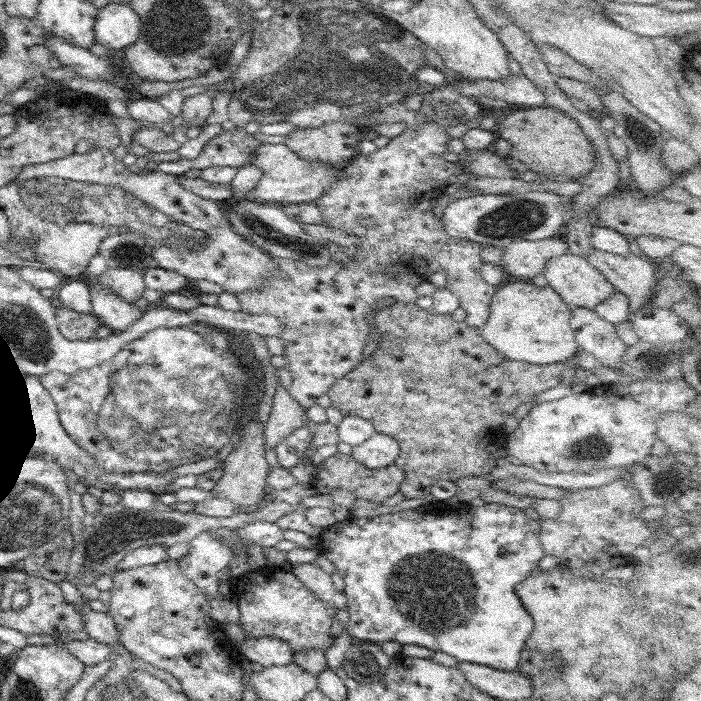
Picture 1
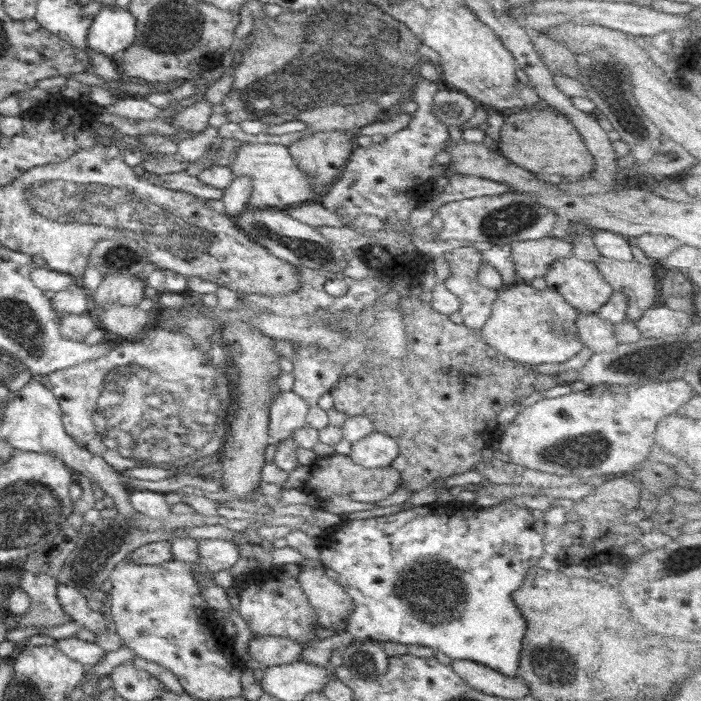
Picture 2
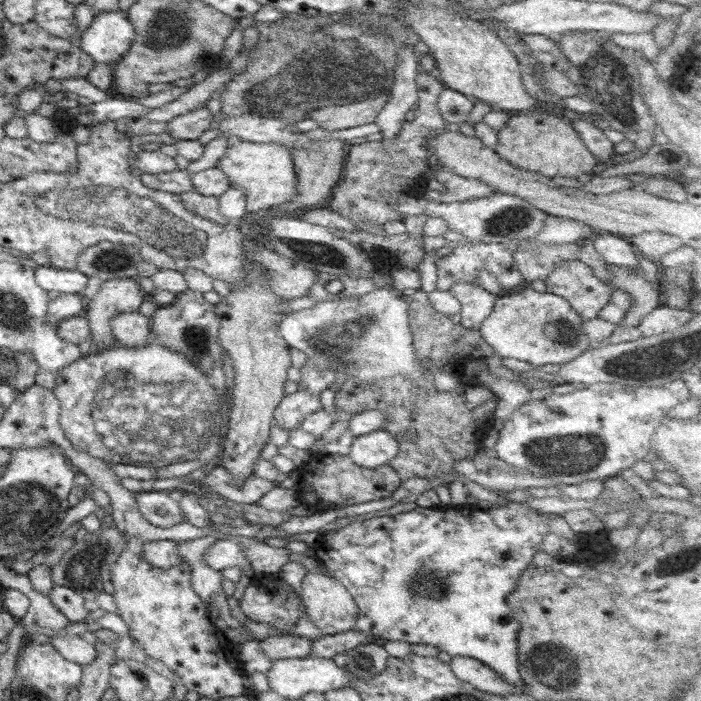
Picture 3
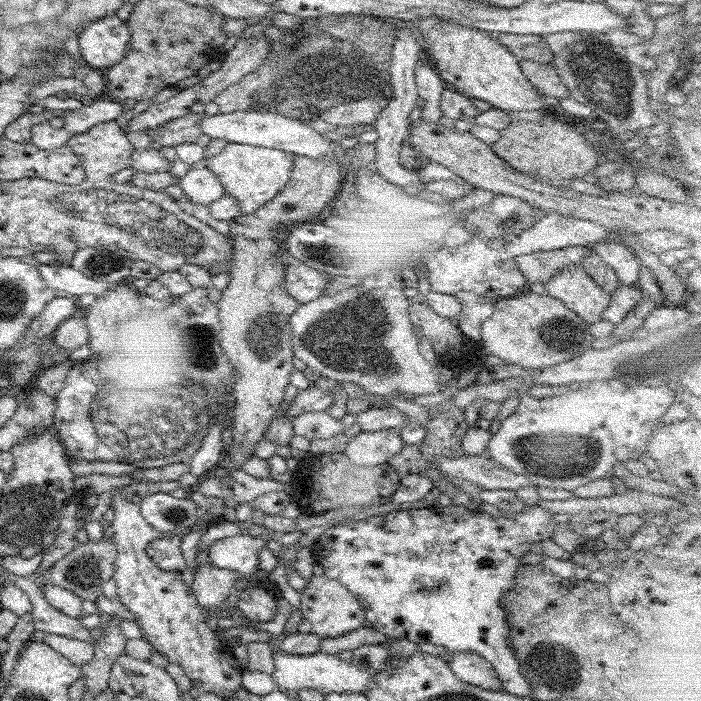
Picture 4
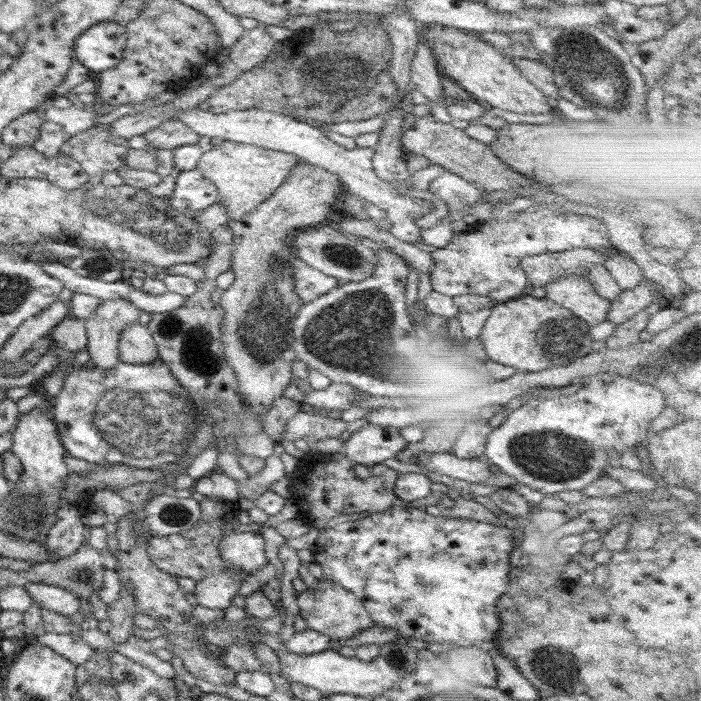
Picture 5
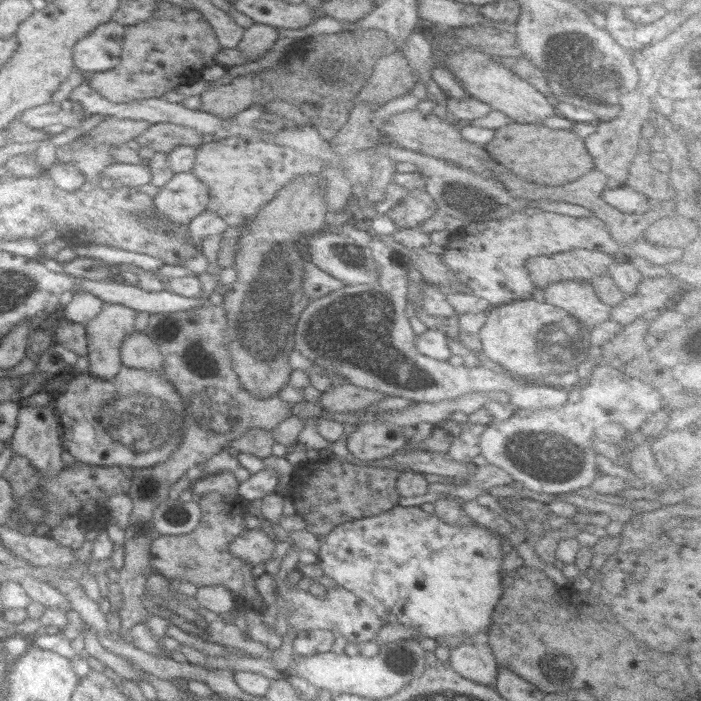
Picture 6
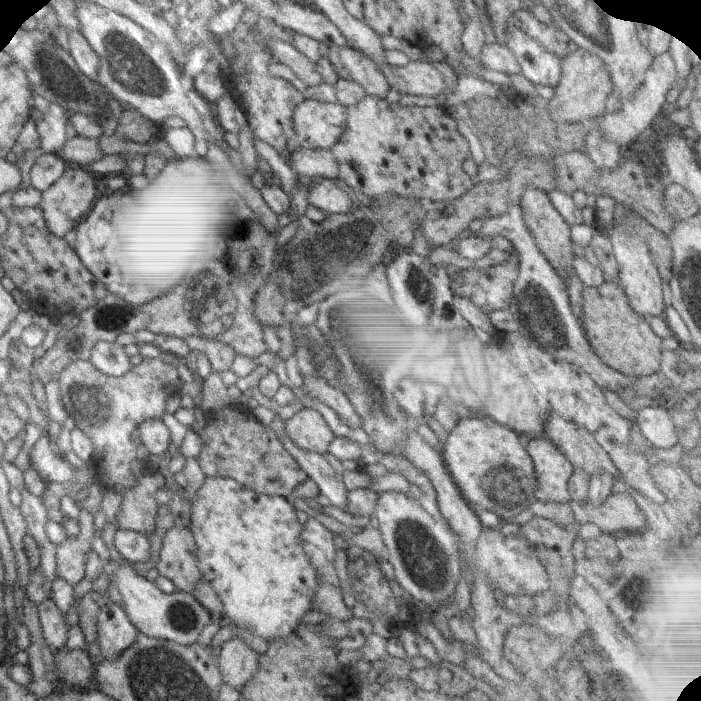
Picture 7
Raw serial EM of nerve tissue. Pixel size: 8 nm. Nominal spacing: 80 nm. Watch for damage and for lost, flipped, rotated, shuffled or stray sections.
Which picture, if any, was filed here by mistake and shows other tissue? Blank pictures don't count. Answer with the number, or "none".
none

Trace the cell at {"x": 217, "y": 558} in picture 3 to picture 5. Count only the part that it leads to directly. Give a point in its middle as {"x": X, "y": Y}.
{"x": 244, "y": 548}

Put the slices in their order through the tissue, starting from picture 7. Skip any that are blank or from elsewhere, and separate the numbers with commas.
7, 6, 5, 4, 3, 2, 1

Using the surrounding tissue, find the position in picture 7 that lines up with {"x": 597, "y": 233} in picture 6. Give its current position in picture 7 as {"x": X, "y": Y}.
{"x": 612, "y": 429}

